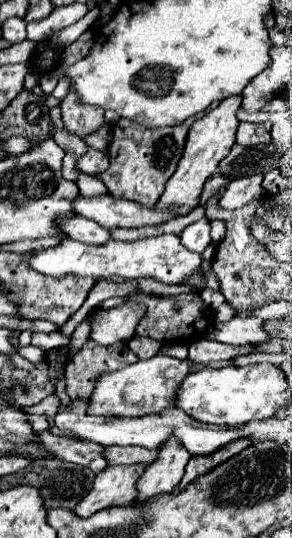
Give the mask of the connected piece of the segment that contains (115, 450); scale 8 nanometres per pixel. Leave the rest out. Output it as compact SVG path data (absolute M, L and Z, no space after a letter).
M105 447L105 457L111 465L133 465L143 463L151 465L157 459L157 451L141 449L141 447Z

